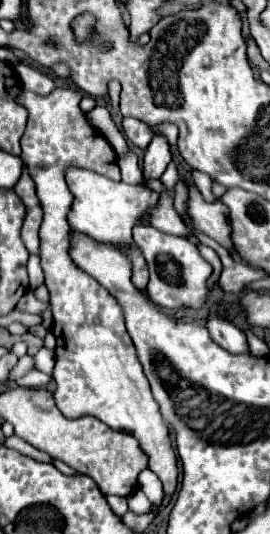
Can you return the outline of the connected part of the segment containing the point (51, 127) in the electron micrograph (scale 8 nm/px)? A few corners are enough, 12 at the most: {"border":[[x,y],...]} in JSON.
{"border":[[77,88],[21,92],[21,158],[67,418],[131,432],[165,496],[167,426],[121,306],[65,252],[65,168],[121,180]]}

